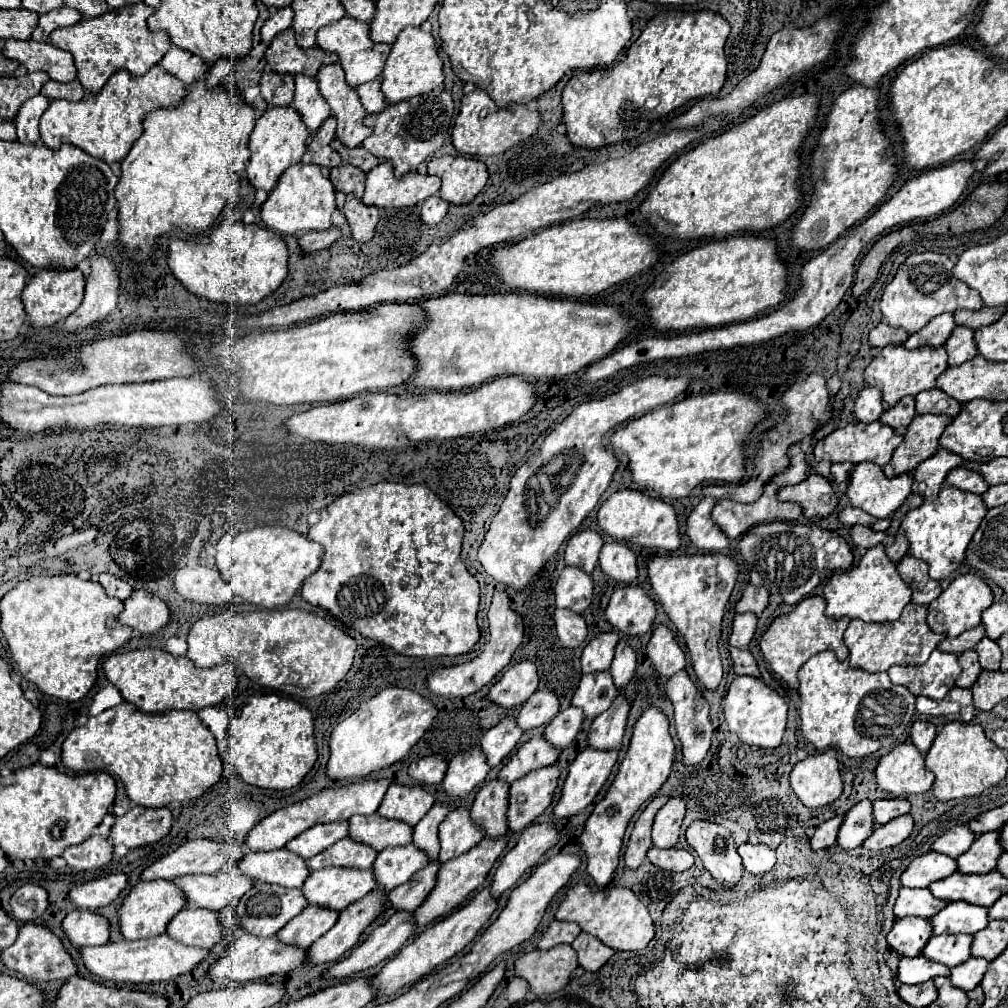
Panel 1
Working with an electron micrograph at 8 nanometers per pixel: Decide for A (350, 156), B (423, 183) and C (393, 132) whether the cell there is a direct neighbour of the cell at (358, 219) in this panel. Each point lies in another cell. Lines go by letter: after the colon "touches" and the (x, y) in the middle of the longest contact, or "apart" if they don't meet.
A: apart
B: touches (369, 204)
C: apart

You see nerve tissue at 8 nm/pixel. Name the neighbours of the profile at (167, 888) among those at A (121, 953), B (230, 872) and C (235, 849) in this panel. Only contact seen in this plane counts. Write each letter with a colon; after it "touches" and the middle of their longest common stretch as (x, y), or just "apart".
A: touches (144, 939)
B: touches (180, 890)
C: touches (156, 879)

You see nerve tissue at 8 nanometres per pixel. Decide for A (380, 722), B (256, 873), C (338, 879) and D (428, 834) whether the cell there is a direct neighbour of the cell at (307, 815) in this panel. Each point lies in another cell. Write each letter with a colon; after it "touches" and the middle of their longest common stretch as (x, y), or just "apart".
A: touches (349, 782)
B: touches (265, 851)
C: apart
D: apart

